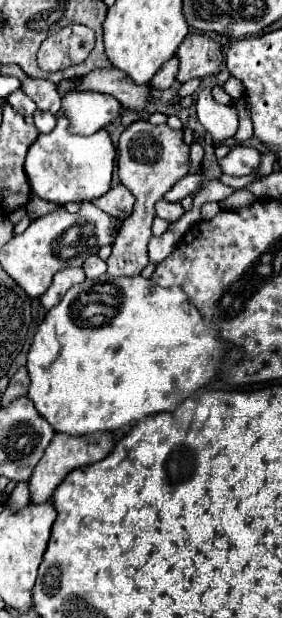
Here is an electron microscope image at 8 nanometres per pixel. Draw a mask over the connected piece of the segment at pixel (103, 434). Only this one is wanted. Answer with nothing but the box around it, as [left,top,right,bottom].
[28,431,114,503]

